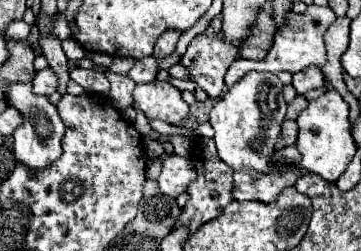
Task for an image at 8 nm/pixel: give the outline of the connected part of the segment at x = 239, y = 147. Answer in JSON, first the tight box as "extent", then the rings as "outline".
{"extent":[210,72,286,174],"outline":[[[248,72],[240,82],[236,82],[228,94],[218,98],[210,112],[210,124],[216,130],[214,142],[218,156],[232,170],[252,168],[268,174],[270,158],[274,154],[274,144],[280,134],[280,126],[286,116],[286,100],[282,98],[282,82],[270,72]]]}

